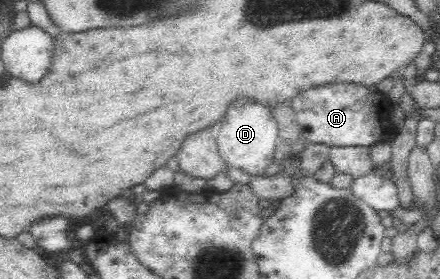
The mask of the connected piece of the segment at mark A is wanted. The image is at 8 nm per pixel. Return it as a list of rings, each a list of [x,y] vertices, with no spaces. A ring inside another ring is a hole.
[[[331,82],[311,86],[307,90],[301,90],[297,96],[291,99],[291,105],[295,109],[296,119],[299,123],[302,136],[311,142],[322,142],[327,146],[367,146],[383,142],[389,139],[393,131],[393,123],[390,120],[390,112],[393,102],[387,94],[382,93],[375,87],[369,87],[351,82]]]

